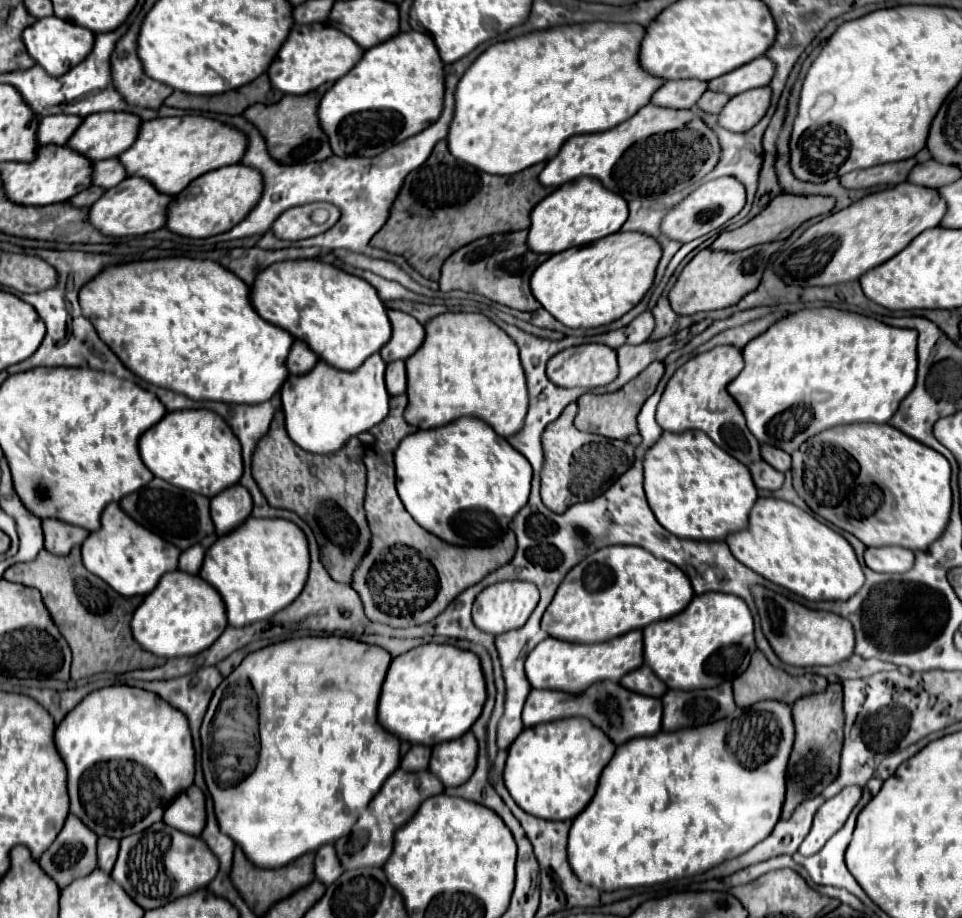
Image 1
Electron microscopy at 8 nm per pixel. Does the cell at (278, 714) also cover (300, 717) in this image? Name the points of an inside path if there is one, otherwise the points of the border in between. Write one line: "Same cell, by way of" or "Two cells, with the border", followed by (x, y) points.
Same cell, by way of (288, 714)

